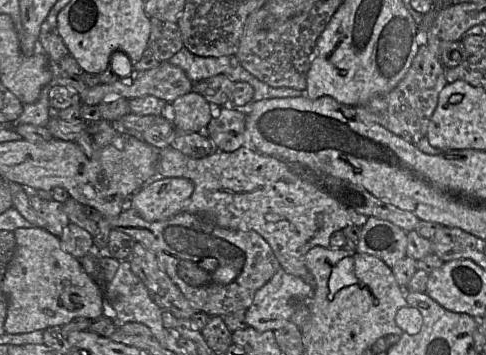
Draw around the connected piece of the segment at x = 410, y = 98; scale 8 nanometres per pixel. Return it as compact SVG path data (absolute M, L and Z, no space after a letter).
M426 44L419 45L408 72L398 85L390 92L377 95L367 103L356 106L356 116L363 122L378 124L416 145L421 138L426 137L430 118L438 103L439 93L447 83L445 67Z

